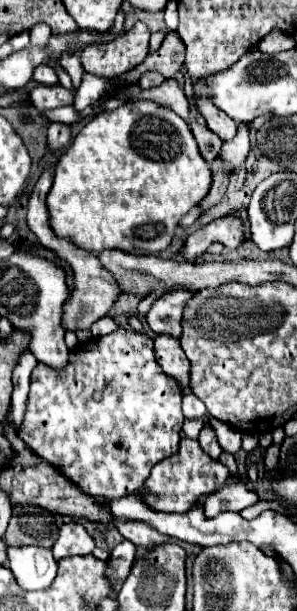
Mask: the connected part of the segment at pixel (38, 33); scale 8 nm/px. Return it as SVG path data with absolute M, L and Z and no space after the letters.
M36 24L32 30L30 30L30 40L34 46L46 46L48 44L48 38L50 38L52 30L44 24Z

